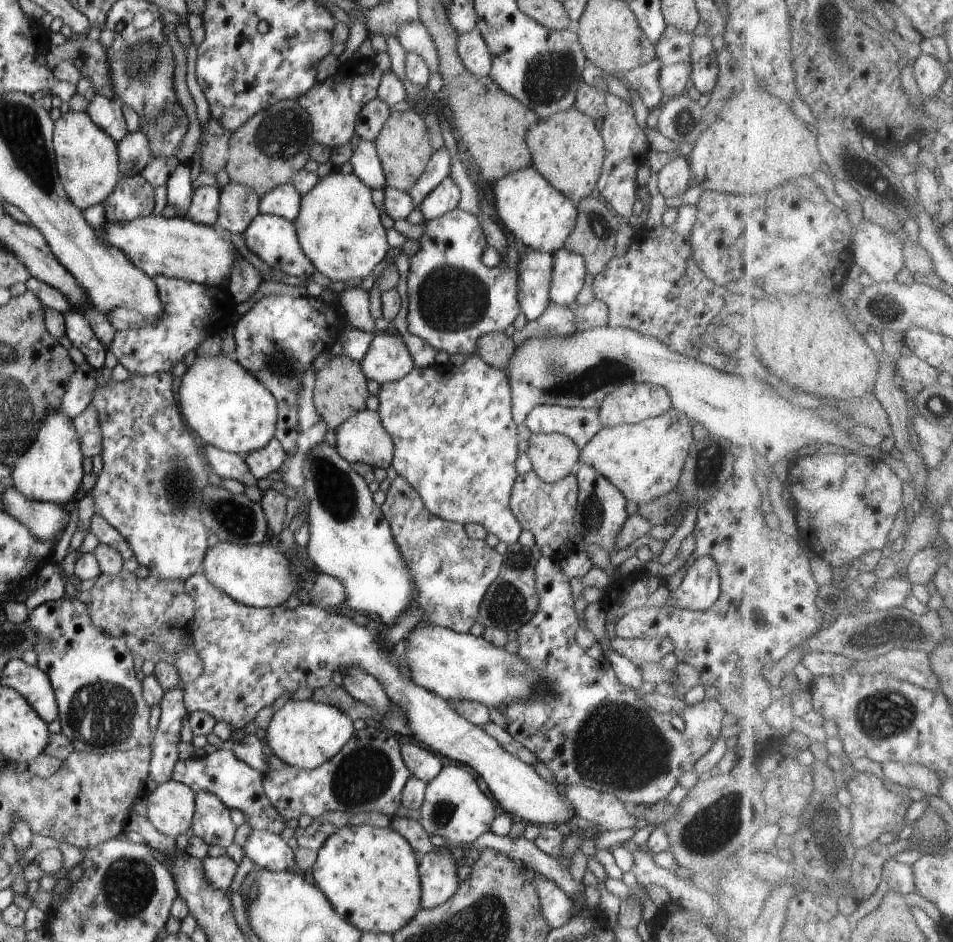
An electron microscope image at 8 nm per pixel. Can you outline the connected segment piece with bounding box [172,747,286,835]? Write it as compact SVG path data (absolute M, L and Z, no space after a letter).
M230 748L218 749L202 757L193 756L185 761L178 760L174 766L172 780L185 784L194 792L210 792L222 800L224 806L237 809L244 814L251 830L267 830L281 835L286 828L286 820L278 814L275 806L264 796L262 782L264 775L255 768L248 766L243 760L236 758Z

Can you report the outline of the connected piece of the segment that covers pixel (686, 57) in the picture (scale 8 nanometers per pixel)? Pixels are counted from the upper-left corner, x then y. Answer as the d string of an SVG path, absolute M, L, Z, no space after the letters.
M667 26L662 38L654 43L655 58L666 65L686 64L690 61L693 34Z

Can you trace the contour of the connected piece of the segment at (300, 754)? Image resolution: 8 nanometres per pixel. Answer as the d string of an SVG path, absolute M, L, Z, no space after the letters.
M289 700L273 713L266 729L266 740L272 754L284 764L297 769L313 769L334 758L354 736L353 720L340 710L316 700Z

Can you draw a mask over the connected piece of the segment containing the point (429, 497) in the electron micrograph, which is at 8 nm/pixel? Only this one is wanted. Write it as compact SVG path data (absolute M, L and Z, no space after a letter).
M476 353L467 357L464 364L458 366L447 363L446 365L432 365L428 368L414 367L404 378L396 382L386 382L380 384L380 390L376 395L379 400L379 414L382 426L391 434L394 446L394 456L392 459L392 468L396 470L397 476L404 478L406 482L420 495L424 506L430 511L430 514L444 518L444 520L462 523L481 524L487 532L494 534L499 540L511 545L518 541L522 528L516 516L509 507L513 484L518 478L516 473L516 458L518 458L518 425L512 418L512 390L510 390L510 380L506 372L484 362Z

